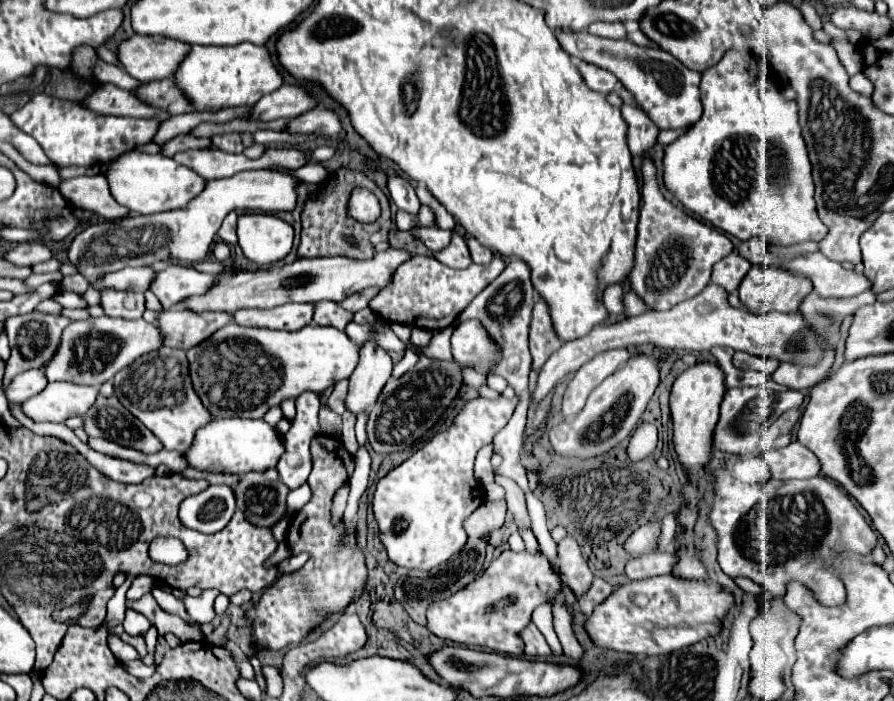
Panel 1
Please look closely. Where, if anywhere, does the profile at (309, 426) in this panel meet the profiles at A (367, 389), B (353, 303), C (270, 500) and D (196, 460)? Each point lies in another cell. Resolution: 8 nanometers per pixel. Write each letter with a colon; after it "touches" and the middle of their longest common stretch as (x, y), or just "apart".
A: apart
B: apart
C: touches (281, 480)
D: touches (283, 452)

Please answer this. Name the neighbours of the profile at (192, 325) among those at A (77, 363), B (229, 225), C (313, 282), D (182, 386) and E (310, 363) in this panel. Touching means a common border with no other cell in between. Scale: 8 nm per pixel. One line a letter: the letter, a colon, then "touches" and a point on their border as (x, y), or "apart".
A: touches (163, 333)
B: apart
C: touches (206, 309)
D: touches (175, 347)
E: touches (203, 340)

